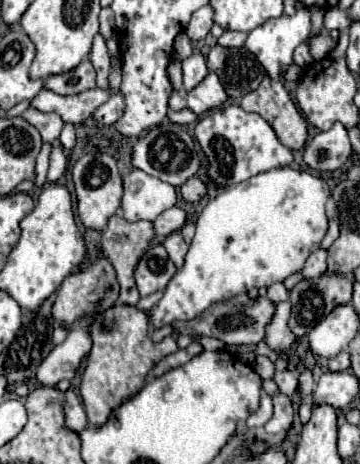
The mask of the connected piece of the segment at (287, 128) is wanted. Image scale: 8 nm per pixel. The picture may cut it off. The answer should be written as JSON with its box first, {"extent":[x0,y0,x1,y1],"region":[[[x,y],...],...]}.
{"extent":[241,77,307,149],"region":[[[265,77],[261,85],[241,99],[245,111],[255,111],[265,117],[275,129],[279,141],[289,149],[303,149],[307,143],[307,121],[297,111],[283,83]]]}

